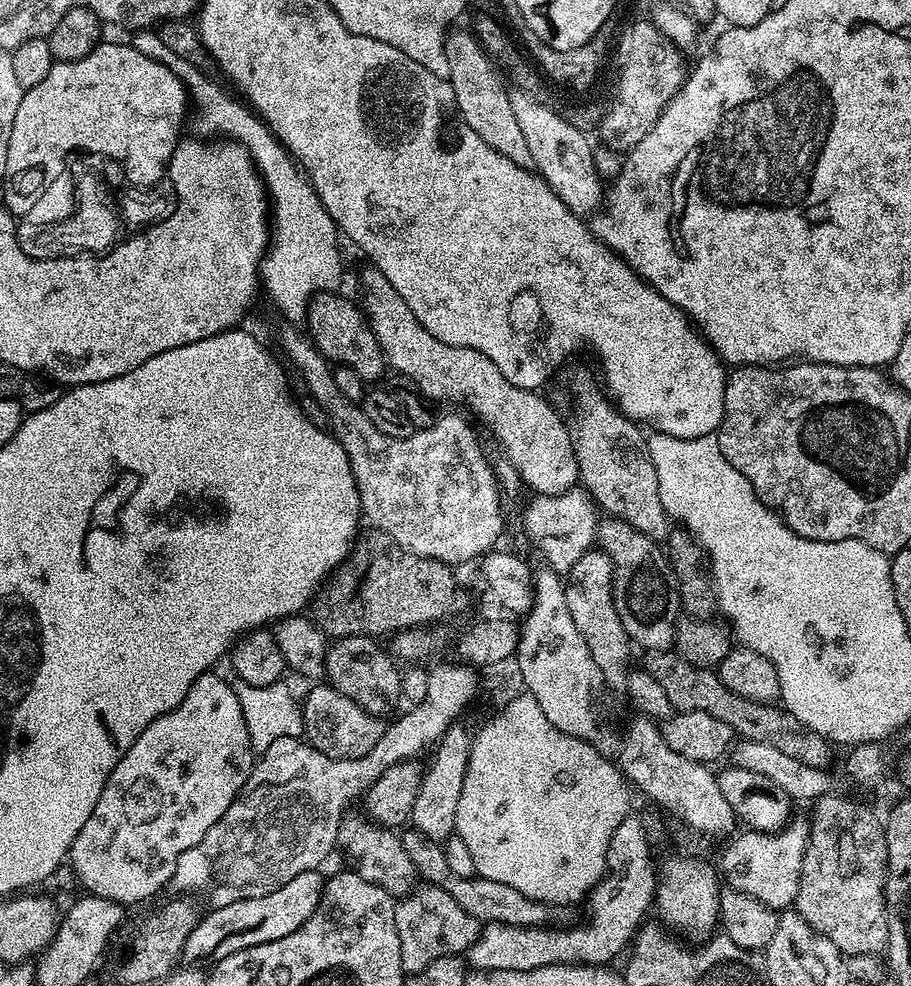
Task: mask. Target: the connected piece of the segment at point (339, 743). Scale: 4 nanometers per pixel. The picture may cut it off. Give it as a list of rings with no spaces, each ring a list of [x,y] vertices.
[[[320,682],[310,688],[312,689],[309,690],[308,697],[302,700],[304,736],[307,743],[311,744],[313,748],[317,748],[322,754],[339,760],[356,760],[360,756],[365,756],[370,750],[374,750],[374,746],[382,738],[386,727],[385,721],[380,721],[383,719],[379,715],[367,712],[358,702],[346,698],[338,689],[327,683]]]

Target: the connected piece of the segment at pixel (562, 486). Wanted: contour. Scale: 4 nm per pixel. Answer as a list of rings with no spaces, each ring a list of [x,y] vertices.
[[[367,267],[362,276],[362,311],[375,337],[378,338],[385,363],[406,379],[413,380],[420,396],[432,400],[444,400],[449,396],[456,404],[465,404],[476,416],[484,419],[492,431],[507,463],[515,470],[519,483],[525,484],[538,496],[562,494],[579,481],[580,471],[572,449],[565,417],[556,413],[539,391],[519,388],[514,382],[506,382],[502,370],[478,350],[455,348],[430,334],[418,318],[394,290],[386,276],[374,267]]]

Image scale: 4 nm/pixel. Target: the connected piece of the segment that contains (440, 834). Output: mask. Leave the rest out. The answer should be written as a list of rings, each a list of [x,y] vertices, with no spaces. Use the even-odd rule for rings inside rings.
[[[453,726],[440,737],[431,753],[432,765],[426,768],[426,775],[420,781],[418,798],[414,798],[414,810],[410,824],[417,832],[421,832],[428,840],[445,842],[458,828],[460,815],[460,799],[464,775],[468,769],[468,759],[472,749],[473,737],[461,726]],[[436,752],[436,753],[435,753]]]

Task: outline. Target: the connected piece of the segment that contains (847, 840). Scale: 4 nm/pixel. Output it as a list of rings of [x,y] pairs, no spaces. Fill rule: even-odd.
[[[829,794],[819,796],[811,801],[812,816],[810,815],[810,831],[808,834],[808,845],[806,846],[805,856],[802,858],[800,892],[797,894],[796,904],[802,913],[804,921],[815,930],[822,933],[830,942],[838,946],[841,954],[849,951],[848,944],[852,944],[851,951],[855,954],[877,954],[883,953],[888,946],[888,919],[886,918],[886,902],[884,901],[884,880],[888,877],[888,843],[886,842],[886,833],[884,833],[884,824],[867,808],[864,804],[859,804],[856,800],[851,800],[848,796],[836,796]]]

